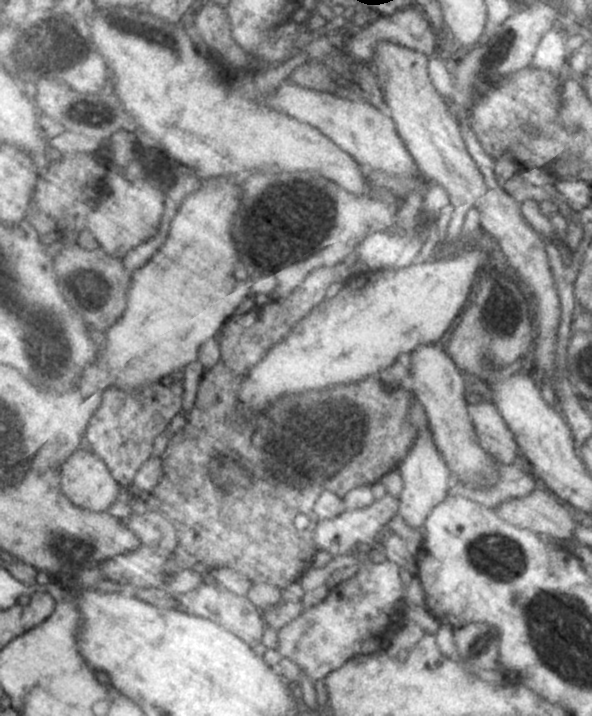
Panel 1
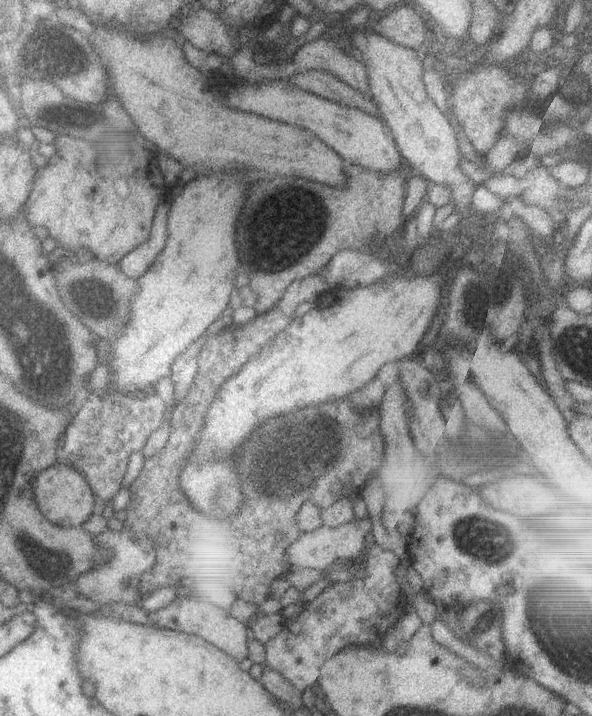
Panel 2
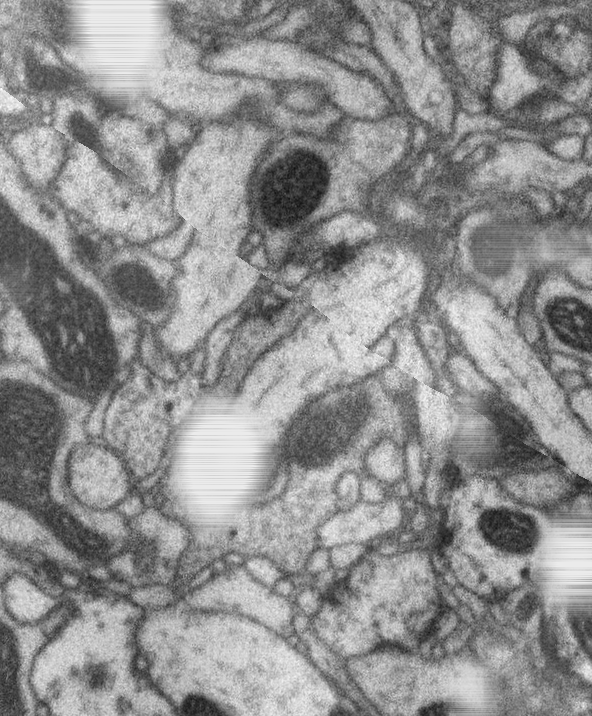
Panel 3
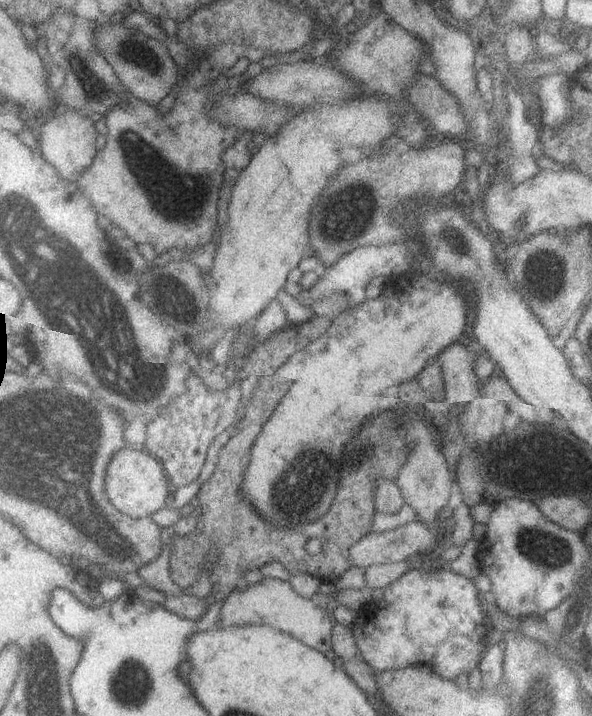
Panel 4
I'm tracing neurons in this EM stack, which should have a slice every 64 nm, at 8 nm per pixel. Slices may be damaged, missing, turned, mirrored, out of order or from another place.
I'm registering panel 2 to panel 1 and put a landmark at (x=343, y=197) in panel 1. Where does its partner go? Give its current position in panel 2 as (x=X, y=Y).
(x=335, y=200)

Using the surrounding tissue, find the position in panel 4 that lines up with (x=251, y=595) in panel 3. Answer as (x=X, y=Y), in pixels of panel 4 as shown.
(x=289, y=608)

